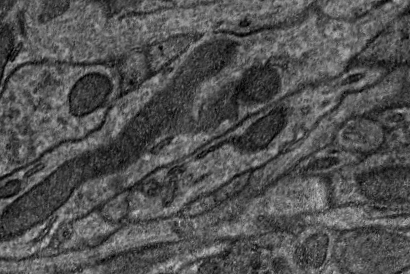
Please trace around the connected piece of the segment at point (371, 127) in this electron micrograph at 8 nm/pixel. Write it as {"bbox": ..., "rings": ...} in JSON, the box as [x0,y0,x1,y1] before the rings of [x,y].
{"bbox":[333,117,387,155],"rings":[[[356,117],[338,129],[333,144],[367,155],[383,148],[386,133],[387,130],[373,117]]]}

